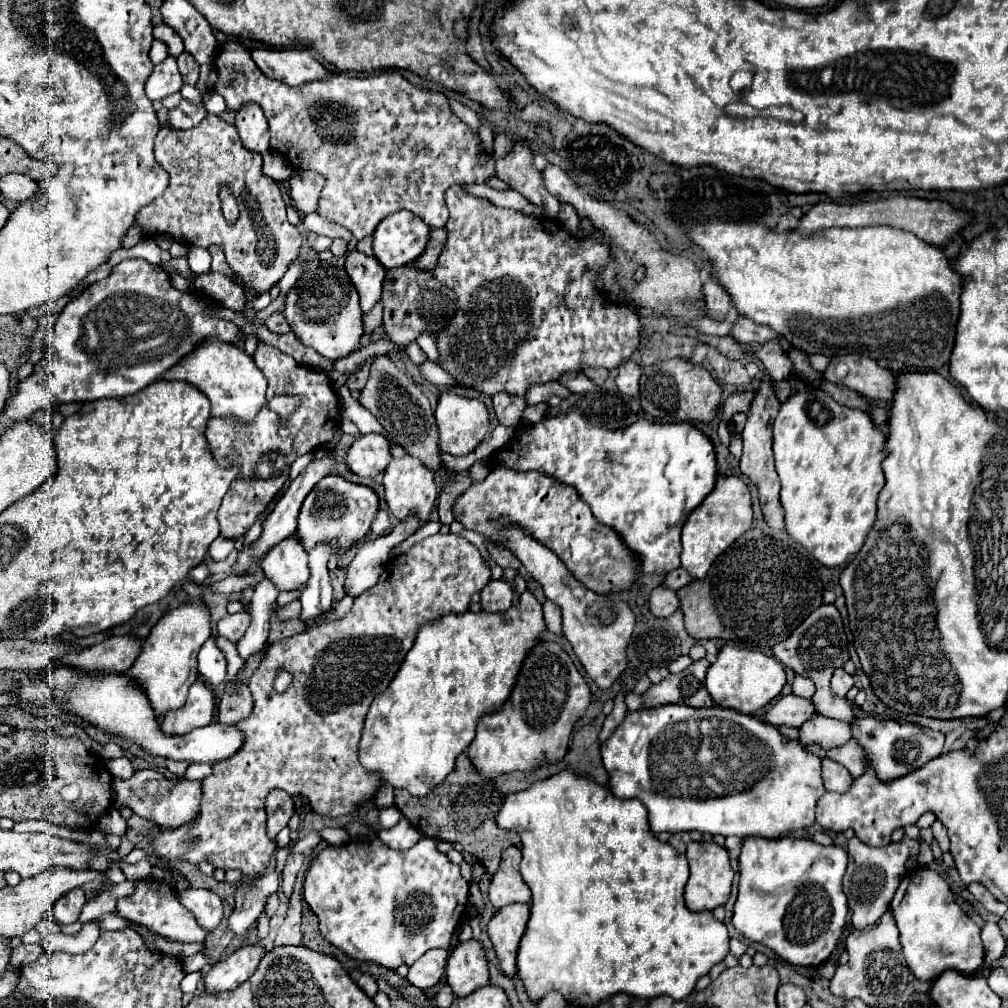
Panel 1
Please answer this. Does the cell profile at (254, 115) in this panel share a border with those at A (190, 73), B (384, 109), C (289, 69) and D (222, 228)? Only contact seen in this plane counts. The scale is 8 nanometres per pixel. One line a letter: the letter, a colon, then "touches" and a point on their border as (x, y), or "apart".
A: apart
B: touches (265, 117)
C: apart
D: touches (243, 145)

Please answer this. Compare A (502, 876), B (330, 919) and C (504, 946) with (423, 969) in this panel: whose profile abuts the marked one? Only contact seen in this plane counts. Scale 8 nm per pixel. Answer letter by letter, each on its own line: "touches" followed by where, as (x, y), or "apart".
A: apart
B: touches (428, 951)
C: apart

